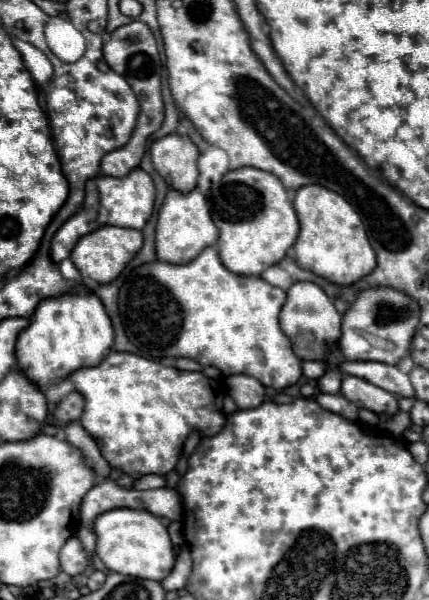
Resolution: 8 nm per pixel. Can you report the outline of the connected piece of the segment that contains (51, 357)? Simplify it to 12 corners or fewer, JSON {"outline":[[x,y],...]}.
{"outline":[[96,294],[44,298],[18,336],[42,390],[98,366],[114,328]]}

